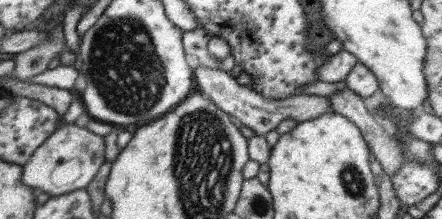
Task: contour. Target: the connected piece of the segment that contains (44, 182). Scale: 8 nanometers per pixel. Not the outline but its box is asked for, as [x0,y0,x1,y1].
[20,123,105,197]

